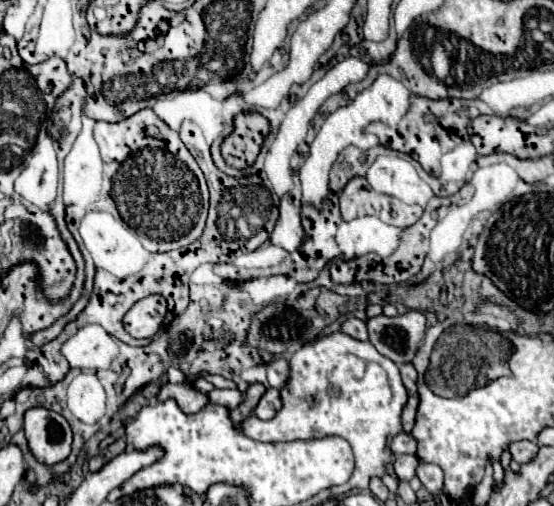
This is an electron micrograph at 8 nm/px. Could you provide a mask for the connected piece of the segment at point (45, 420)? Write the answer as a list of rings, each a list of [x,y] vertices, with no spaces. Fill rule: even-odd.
[[[33,407],[25,413],[25,437],[31,455],[43,465],[57,465],[71,453],[71,427],[55,411]]]

